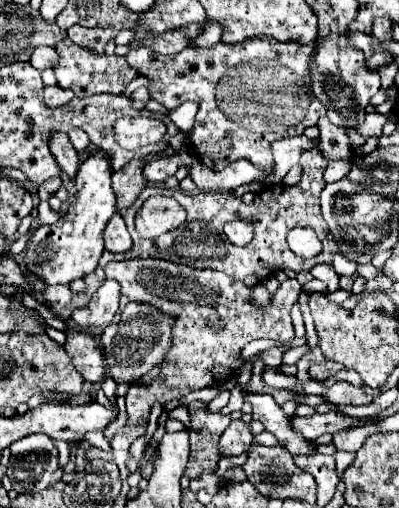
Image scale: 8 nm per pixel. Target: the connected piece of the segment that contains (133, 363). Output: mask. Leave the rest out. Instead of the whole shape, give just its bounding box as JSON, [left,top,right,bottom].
[99,302,171,384]

